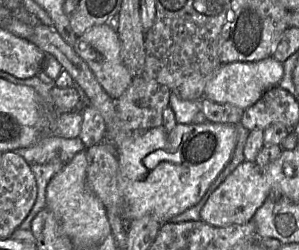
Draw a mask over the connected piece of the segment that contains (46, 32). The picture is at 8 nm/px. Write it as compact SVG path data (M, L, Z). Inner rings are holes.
M43 23L34 26L33 32L34 34L29 40L46 55L52 55L58 60L63 69L70 74L74 84L79 85L83 90L89 105L97 109L103 117L106 126L105 140L111 143L116 150L116 158L123 179L123 191L130 206L131 221L151 215L163 225L170 222L174 216L196 205L232 157L237 139L235 126L228 123L211 122L177 123L171 131L167 131L162 125L146 130L130 130L117 115L116 101L103 90L89 66L77 55L73 47L68 45L53 27Z

